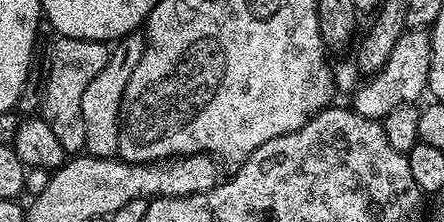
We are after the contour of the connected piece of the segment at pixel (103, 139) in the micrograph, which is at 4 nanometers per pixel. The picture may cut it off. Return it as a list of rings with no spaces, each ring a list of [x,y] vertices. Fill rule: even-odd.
[[[140,31],[127,34],[112,45],[107,66],[95,74],[95,79],[87,85],[83,94],[83,127],[87,133],[85,152],[99,158],[113,158],[119,153],[119,126],[121,125],[121,103],[127,90],[127,82],[131,82],[131,74],[135,66],[139,66],[139,58],[143,58],[145,38]]]

